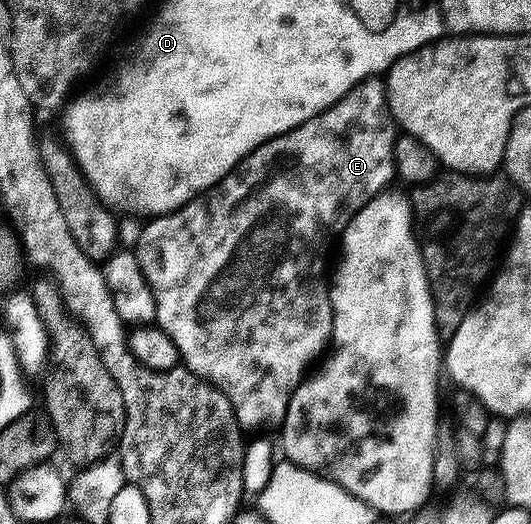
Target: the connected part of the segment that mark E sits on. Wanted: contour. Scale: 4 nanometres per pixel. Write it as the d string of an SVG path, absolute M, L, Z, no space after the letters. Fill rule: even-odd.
M367 81L352 83L330 103L321 105L304 119L298 119L286 128L285 135L291 138L288 143L275 143L272 147L259 145L248 151L246 155L242 155L220 179L208 187L204 195L194 199L187 207L181 208L177 214L156 223L142 236L144 239L139 244L136 242L131 248L133 268L135 267L139 283L151 294L148 295L149 302L157 309L159 331L168 335L187 354L189 374L195 384L222 404L228 419L235 427L242 454L248 460L271 458L274 460L276 458L274 455L278 456L282 452L287 414L291 403L295 400L295 395L305 382L303 370L323 350L324 352L328 350L327 338L332 338L333 335L333 311L329 306L328 296L327 299L323 296L323 279L319 276L319 262L323 259L323 250L326 249L331 234L342 225L343 218L347 215L347 207L352 207L355 211L360 210L359 212L370 207L375 195L389 178L387 167L396 166L399 150L404 143L408 142L409 136L402 120L397 116L392 104L384 96L383 99L379 96L378 89L370 87Z

